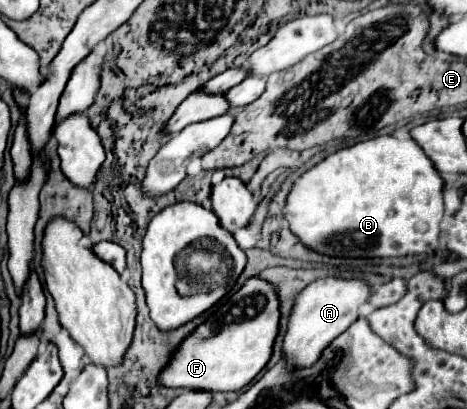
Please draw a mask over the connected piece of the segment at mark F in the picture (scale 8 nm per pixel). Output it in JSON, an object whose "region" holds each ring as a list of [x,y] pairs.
{"region":[[[251,277],[231,295],[227,305],[217,307],[205,323],[201,323],[173,353],[171,363],[161,373],[165,387],[237,391],[245,387],[269,363],[275,337],[279,333],[281,301],[279,293],[267,279]]]}

